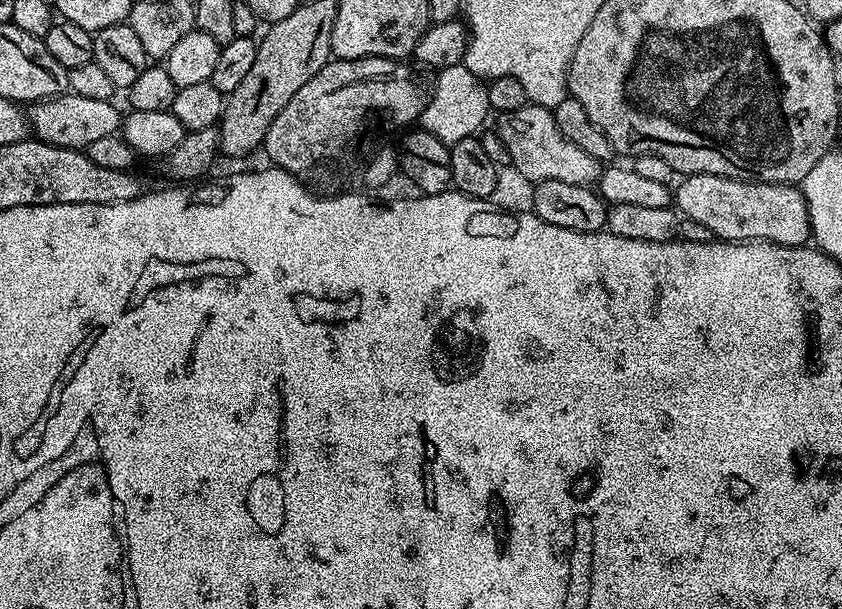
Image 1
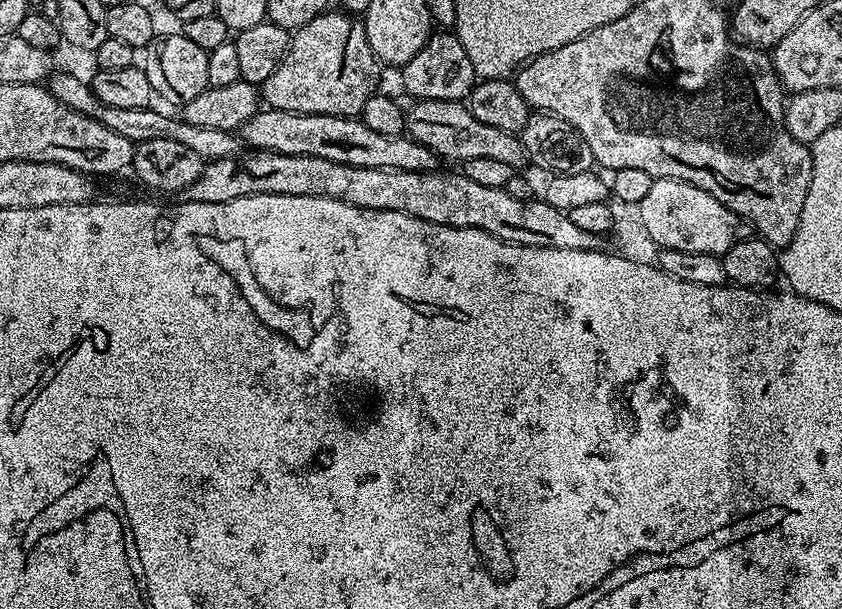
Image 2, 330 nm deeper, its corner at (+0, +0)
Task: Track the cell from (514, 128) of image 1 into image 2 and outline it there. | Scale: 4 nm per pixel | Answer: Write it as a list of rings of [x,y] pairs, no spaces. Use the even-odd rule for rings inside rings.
[[[416,100],[406,113],[406,132],[443,159],[445,156],[448,160],[463,162],[470,158],[494,158],[497,162],[506,162],[513,170],[523,169],[526,164],[524,143],[517,133],[478,122],[470,114],[467,103],[458,100]]]

